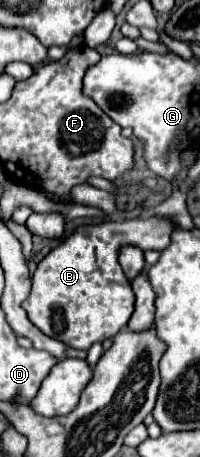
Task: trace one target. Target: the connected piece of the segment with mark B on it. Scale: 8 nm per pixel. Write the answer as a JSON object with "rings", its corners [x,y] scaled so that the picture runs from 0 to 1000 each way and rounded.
{"rings":[[[680,475],[645,481],[535,481],[505,490],[435,490],[395,495],[355,516],[335,516],[285,543],[265,543],[195,578],[165,600],[155,643],[115,661],[115,674],[145,691],[145,700],[235,735],[265,735],[305,748],[325,748],[355,761],[445,766],[475,748],[515,748],[535,740],[565,740],[595,722],[615,722],[665,687],[665,661],[675,643],[655,635],[655,621],[635,617],[585,560],[615,538],[690,536],[700,545],[810,549],[855,530],[865,490],[785,477]]]}

